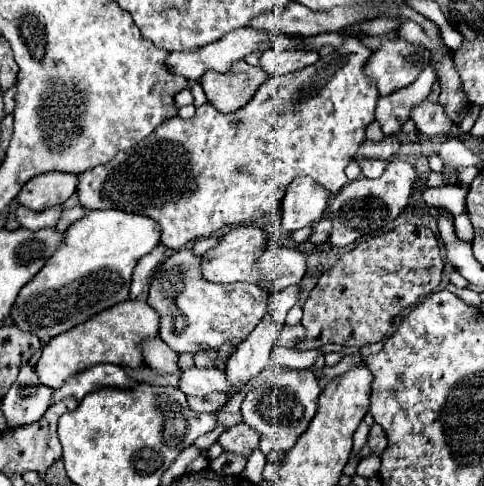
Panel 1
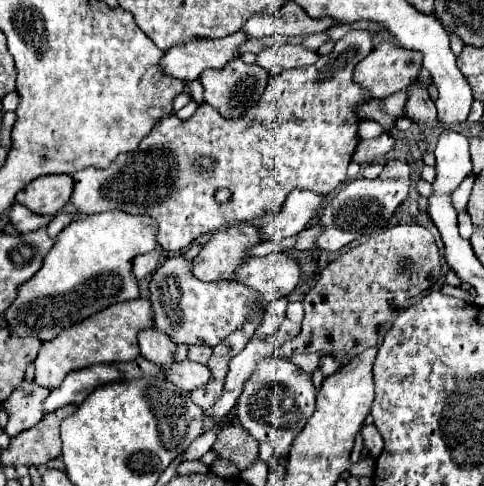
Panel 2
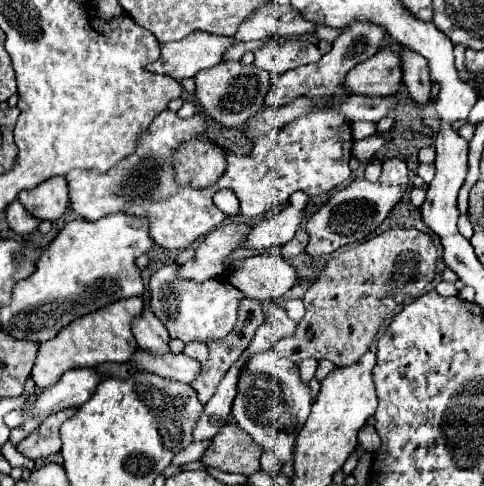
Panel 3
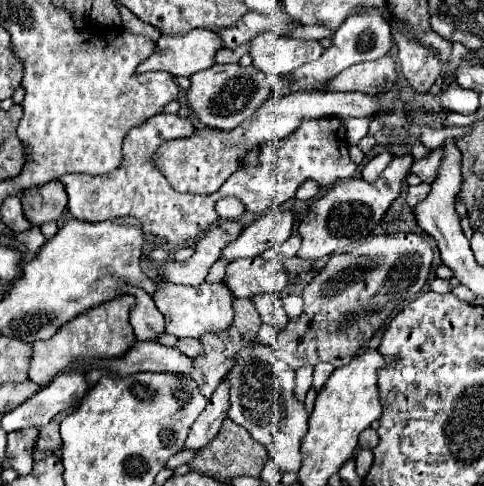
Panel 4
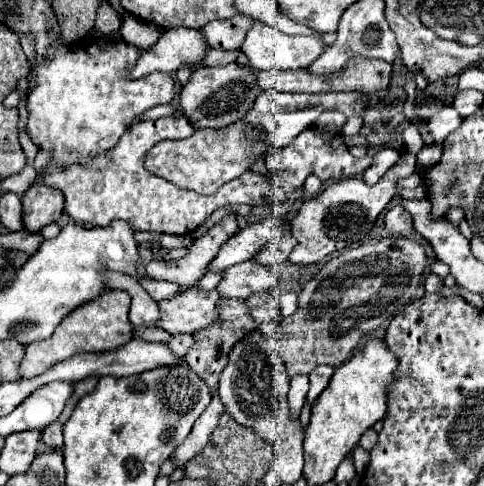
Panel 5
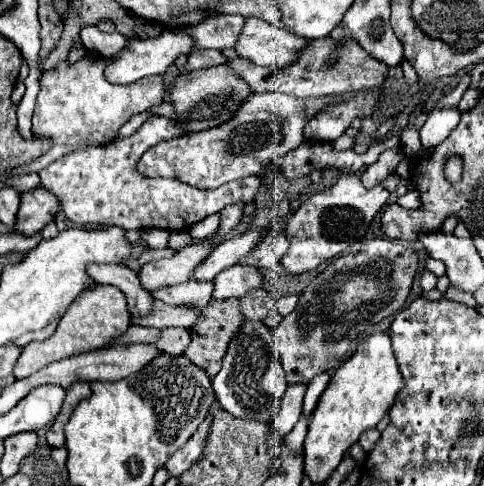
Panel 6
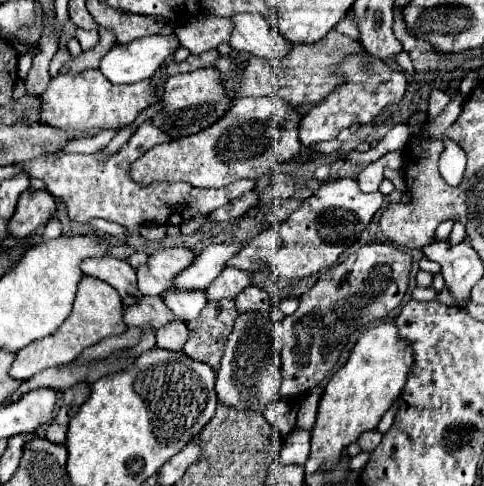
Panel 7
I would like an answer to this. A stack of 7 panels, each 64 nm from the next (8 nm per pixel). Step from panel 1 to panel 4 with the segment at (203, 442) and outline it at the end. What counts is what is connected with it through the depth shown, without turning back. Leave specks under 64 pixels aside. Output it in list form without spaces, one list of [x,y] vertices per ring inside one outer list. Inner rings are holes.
[[[182,450],[182,452],[174,454],[174,456],[168,460],[166,468],[170,468],[170,470],[176,470],[180,464],[186,464],[186,462],[190,460],[190,456],[192,456],[192,454],[196,454],[196,452],[192,452],[192,450]]]

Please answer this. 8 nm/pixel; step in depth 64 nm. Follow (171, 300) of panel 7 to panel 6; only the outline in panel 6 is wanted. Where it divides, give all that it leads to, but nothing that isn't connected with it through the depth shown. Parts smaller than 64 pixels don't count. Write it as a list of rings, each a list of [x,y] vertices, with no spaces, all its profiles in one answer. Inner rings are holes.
[[[184,282],[178,286],[160,288],[152,296],[170,306],[188,306],[200,310],[210,302],[212,292],[213,282]]]

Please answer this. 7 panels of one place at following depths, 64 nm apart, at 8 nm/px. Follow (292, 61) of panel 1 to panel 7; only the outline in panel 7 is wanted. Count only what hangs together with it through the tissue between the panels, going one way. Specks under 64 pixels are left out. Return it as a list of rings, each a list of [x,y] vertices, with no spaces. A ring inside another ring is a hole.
[[[232,14],[230,20],[234,28],[228,44],[236,50],[256,56],[284,56],[292,46],[260,14]]]

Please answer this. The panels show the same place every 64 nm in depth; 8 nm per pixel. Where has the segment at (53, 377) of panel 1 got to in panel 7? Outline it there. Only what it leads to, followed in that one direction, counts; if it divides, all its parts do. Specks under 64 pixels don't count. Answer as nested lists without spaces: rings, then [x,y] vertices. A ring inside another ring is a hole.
[[[84,276],[78,284],[74,308],[72,308],[72,314],[68,316],[68,320],[64,320],[64,324],[52,336],[48,336],[44,340],[36,340],[36,342],[28,344],[26,348],[22,348],[16,354],[14,364],[10,366],[10,376],[16,380],[28,380],[36,372],[76,360],[84,348],[100,342],[106,336],[116,336],[122,332],[126,332],[126,324],[122,320],[120,294],[110,284],[106,284],[98,278],[92,278],[92,276]]]

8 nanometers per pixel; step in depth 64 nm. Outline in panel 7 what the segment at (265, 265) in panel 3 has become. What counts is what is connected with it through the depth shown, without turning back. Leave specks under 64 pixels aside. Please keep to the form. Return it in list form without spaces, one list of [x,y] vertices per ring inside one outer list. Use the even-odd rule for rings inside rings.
[[[224,268],[220,272],[220,276],[204,290],[206,300],[214,302],[214,300],[232,300],[238,292],[244,290],[244,286],[250,286],[250,272],[238,270],[238,268]]]

